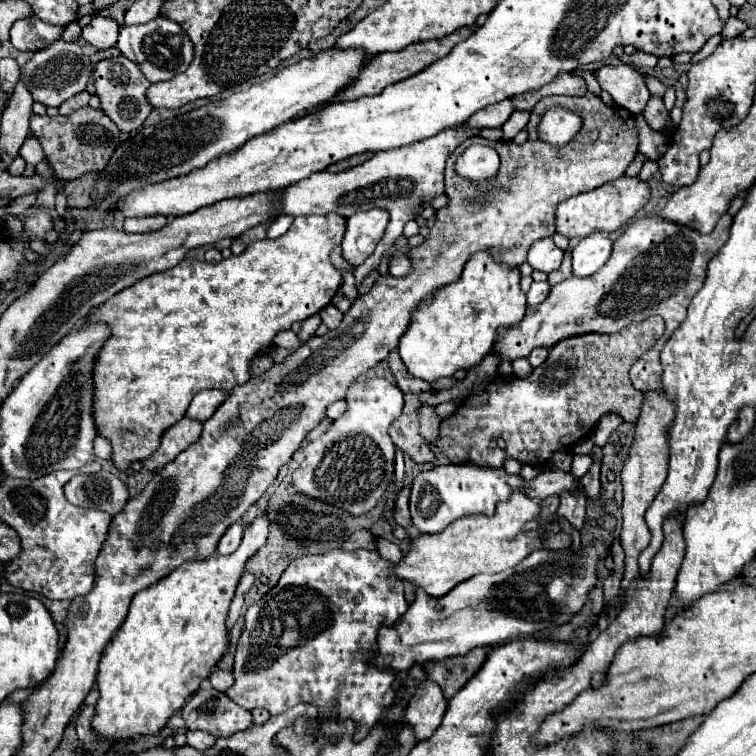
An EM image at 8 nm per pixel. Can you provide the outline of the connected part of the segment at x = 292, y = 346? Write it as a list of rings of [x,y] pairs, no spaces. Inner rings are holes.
[[[283,330],[281,334],[277,334],[277,338],[273,340],[275,346],[281,346],[281,348],[287,348],[287,350],[297,350],[301,346],[301,338],[293,332],[293,330]]]

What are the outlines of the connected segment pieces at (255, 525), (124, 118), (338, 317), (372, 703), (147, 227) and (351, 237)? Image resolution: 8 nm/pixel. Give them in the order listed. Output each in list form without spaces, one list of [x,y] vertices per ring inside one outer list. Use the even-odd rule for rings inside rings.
[[[267,516],[257,518],[249,524],[249,528],[243,534],[241,546],[233,554],[213,554],[205,560],[187,560],[171,574],[133,596],[127,620],[117,630],[99,662],[97,686],[101,696],[97,702],[97,714],[93,716],[93,730],[97,730],[105,738],[133,738],[157,734],[167,724],[171,714],[179,710],[185,704],[185,700],[199,688],[199,684],[209,676],[211,668],[217,666],[217,662],[229,650],[229,604],[243,574],[245,562],[267,540],[267,528]]]
[[[117,56],[117,58],[101,60],[95,66],[93,78],[95,78],[95,92],[101,100],[103,112],[117,124],[117,128],[121,132],[137,130],[145,122],[145,118],[151,114],[153,108],[147,100],[147,90],[149,90],[151,82],[141,74],[139,66],[135,62],[131,62],[129,58]]]
[[[329,304],[325,310],[321,310],[321,318],[323,318],[323,324],[327,328],[337,328],[343,320],[343,314],[333,304]]]
[[[329,550],[325,554],[319,556],[301,556],[293,562],[289,562],[289,566],[285,568],[285,572],[281,574],[279,582],[275,588],[271,588],[259,602],[255,602],[253,606],[247,608],[245,612],[245,630],[239,638],[237,644],[237,652],[235,652],[235,666],[233,666],[233,676],[235,676],[235,684],[227,690],[227,696],[237,702],[239,706],[243,706],[245,710],[253,710],[253,708],[265,708],[271,714],[281,714],[287,708],[305,702],[305,704],[313,704],[317,706],[321,712],[327,714],[335,714],[341,722],[345,720],[353,720],[355,722],[355,736],[353,740],[363,740],[369,730],[383,718],[383,714],[391,708],[393,700],[395,700],[395,692],[391,688],[393,684],[393,670],[379,670],[371,660],[377,654],[377,632],[383,626],[393,626],[405,612],[407,612],[407,602],[403,598],[403,584],[399,578],[395,578],[393,574],[393,564],[389,560],[385,560],[377,550]]]
[[[141,216],[141,218],[125,218],[123,230],[129,234],[145,234],[145,232],[155,232],[163,228],[169,222],[165,216]]]
[[[371,208],[367,212],[357,212],[347,220],[347,234],[343,238],[343,258],[359,266],[383,238],[389,222],[389,212],[383,208]]]

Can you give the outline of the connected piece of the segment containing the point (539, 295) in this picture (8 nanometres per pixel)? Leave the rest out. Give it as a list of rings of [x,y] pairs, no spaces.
[[[533,282],[533,284],[531,284],[531,290],[527,292],[527,302],[529,302],[529,306],[539,306],[539,304],[547,298],[549,290],[551,290],[549,282]]]

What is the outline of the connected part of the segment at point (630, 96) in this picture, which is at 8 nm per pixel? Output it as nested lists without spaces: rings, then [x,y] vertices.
[[[601,66],[593,70],[593,76],[599,82],[601,90],[607,90],[619,106],[627,108],[633,114],[641,114],[645,102],[651,96],[643,82],[643,76],[633,66]]]

